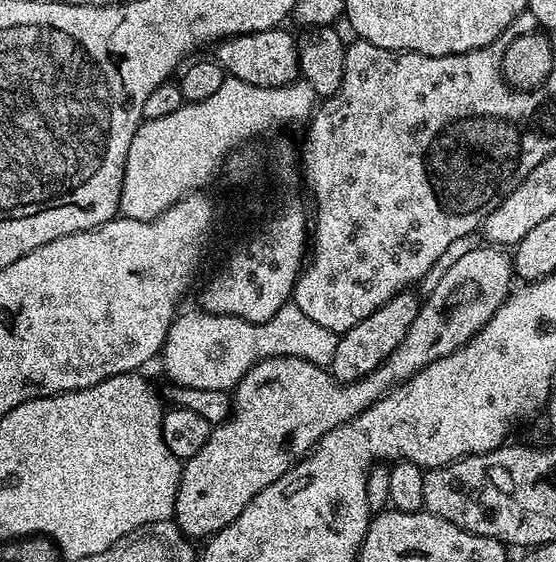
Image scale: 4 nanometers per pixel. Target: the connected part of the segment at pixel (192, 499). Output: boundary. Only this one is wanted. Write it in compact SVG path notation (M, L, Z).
M475 246L445 271L444 278L440 278L440 282L436 282L434 289L425 297L426 300L419 303L416 318L412 326L408 326L400 346L396 346L385 362L364 378L339 382L325 367L298 357L269 357L252 366L233 389L230 417L222 424L213 425L208 442L204 442L204 446L182 465L172 517L178 529L191 538L209 538L215 532L224 530L224 526L240 518L240 510L244 510L244 506L248 506L248 502L252 502L252 498L256 498L264 486L270 486L292 465L303 460L317 446L320 438L328 434L328 430L358 416L385 392L412 378L424 366L436 362L436 358L444 358L469 342L506 301L512 291L510 280L515 279L511 253L494 246L485 247Z

